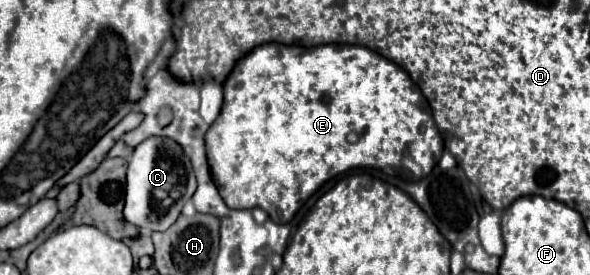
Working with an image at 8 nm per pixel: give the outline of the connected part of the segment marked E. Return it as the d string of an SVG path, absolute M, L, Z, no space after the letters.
M263 44L249 52L229 74L227 82L223 84L225 100L219 118L211 124L211 128L205 134L205 144L207 144L207 160L211 168L211 176L219 188L221 198L229 208L235 210L251 210L251 208L263 208L269 218L275 224L285 224L291 222L295 212L299 210L301 202L307 200L321 188L327 180L353 170L353 168L377 168L377 170L397 170L403 166L405 160L405 172L411 176L411 180L421 180L421 176L427 176L431 172L431 166L439 162L443 154L443 140L441 134L435 126L435 120L429 112L429 106L425 104L425 98L417 84L409 78L405 70L401 70L397 64L391 60L379 56L377 52L365 48L365 46L339 46L339 44L329 44L329 46L315 46L315 48L299 48L299 46L283 46L283 44Z

